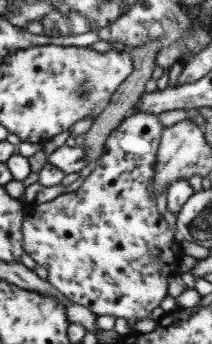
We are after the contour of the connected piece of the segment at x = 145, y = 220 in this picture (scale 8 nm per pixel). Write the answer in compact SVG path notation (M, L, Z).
M142 111L127 114L108 133L94 170L80 187L35 205L21 220L22 249L46 270L46 281L68 300L85 306L97 316L135 318L136 322L147 318L166 296L168 276L176 273L176 262L182 256L178 232L156 211L154 193L148 191L148 182L155 176L154 154L164 127L155 114Z

